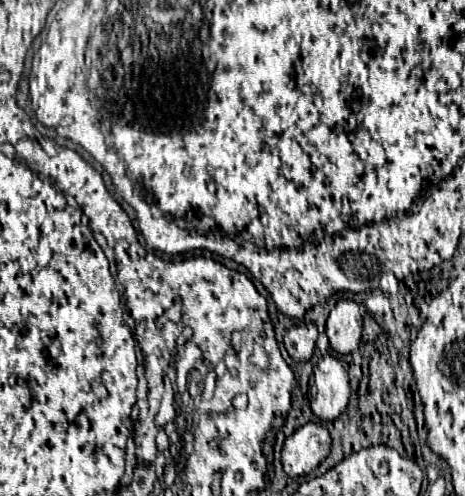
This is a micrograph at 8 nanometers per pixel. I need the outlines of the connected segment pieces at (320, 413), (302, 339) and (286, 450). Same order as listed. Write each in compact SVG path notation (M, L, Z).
M323 356L311 376L311 410L321 420L335 420L345 412L349 402L349 378L347 370L333 358Z
M313 322L301 324L291 328L285 336L283 336L283 344L285 350L289 352L289 356L293 360L309 360L313 356L315 350L315 342L317 342L317 326Z
M305 424L295 430L283 446L283 470L291 478L299 478L315 470L327 456L331 448L331 436L327 428L319 424Z

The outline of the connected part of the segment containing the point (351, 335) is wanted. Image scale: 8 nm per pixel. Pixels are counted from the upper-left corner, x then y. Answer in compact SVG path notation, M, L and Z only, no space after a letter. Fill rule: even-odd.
M339 300L327 318L327 338L339 354L351 354L359 348L363 328L363 310L353 300Z

